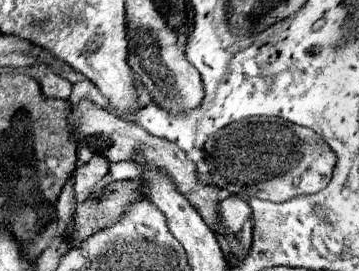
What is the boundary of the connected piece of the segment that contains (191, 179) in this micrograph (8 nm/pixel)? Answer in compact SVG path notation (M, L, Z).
M83 98L79 108L71 112L71 120L75 120L75 124L79 124L79 128L77 128L77 132L79 132L79 156L77 156L79 164L87 164L87 160L91 160L91 156L95 156L95 152L103 152L103 156L107 156L107 160L111 160L111 162L123 162L123 160L127 162L127 160L135 160L137 156L141 156L143 160L147 160L149 164L155 164L159 170L163 170L173 180L177 190L197 208L201 218L213 230L219 228L221 214L219 214L217 194L221 188L201 184L197 180L195 162L187 160L185 152L179 150L177 144L163 140L163 138L155 138L155 136L147 134L143 128L139 128L137 124L127 122L123 118L117 118L117 116L105 112L103 108L97 108L89 98Z

